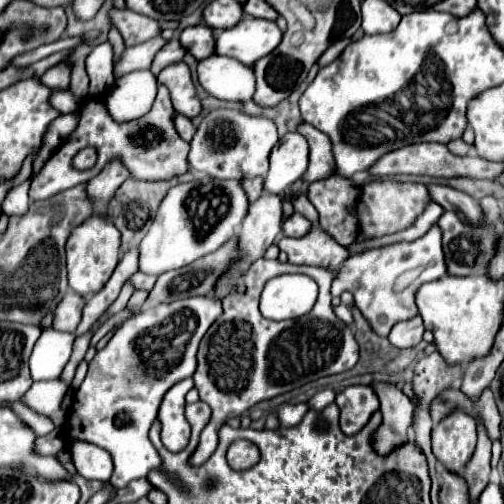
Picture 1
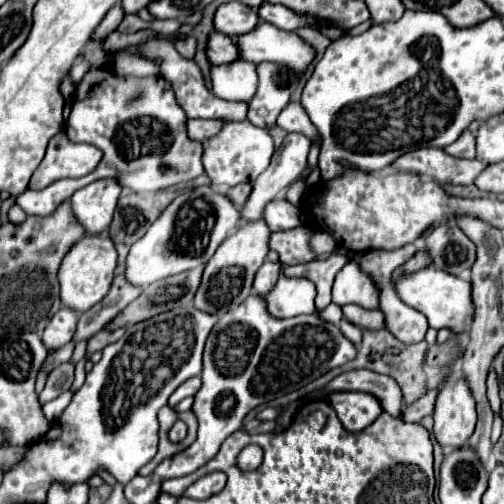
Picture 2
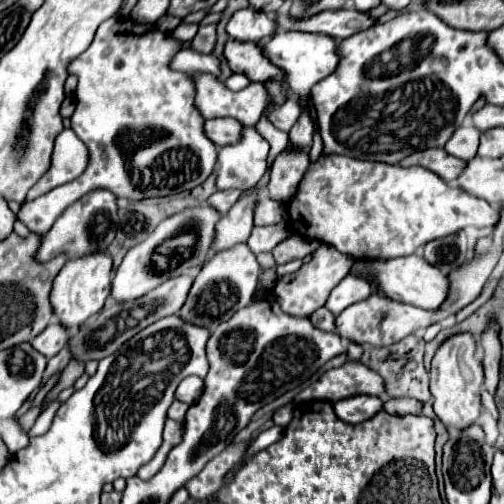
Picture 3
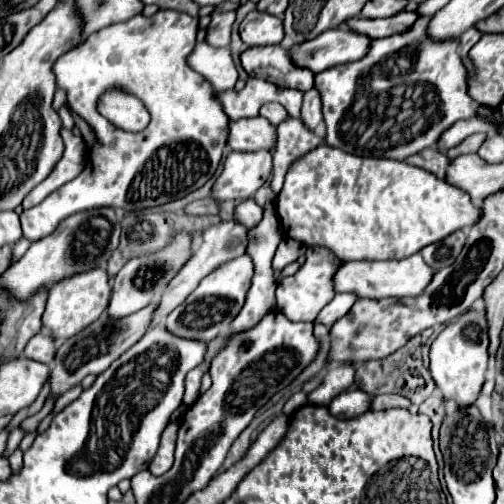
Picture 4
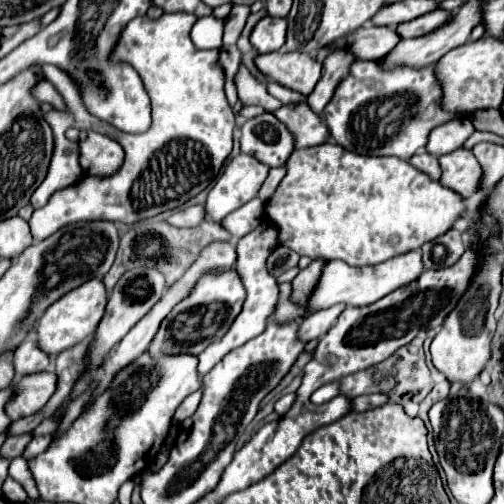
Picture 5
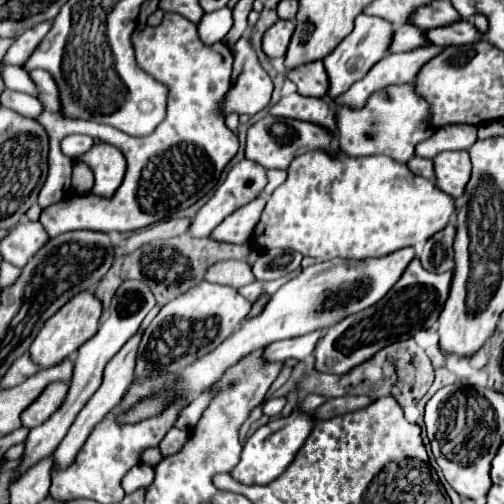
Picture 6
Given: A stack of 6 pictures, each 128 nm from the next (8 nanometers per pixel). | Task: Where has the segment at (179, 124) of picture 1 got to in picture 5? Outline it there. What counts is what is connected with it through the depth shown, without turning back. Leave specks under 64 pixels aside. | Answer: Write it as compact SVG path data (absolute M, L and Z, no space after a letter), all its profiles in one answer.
M262 114L242 126L240 148L262 164L284 166L296 148L296 138L274 114Z

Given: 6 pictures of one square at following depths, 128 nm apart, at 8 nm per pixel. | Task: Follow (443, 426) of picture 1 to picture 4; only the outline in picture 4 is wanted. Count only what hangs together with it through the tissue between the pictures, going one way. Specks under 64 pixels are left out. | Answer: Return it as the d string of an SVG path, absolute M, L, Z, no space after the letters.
M470 308L458 316L454 324L448 324L430 346L430 374L436 380L444 398L454 398L460 408L472 404L484 384L484 372L488 366L488 324L486 310Z

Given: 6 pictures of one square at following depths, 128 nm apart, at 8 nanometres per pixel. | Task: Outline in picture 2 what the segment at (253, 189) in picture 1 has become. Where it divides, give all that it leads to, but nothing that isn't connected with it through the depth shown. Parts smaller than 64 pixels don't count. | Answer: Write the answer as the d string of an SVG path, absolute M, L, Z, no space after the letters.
M238 184L238 186L232 186L226 194L230 196L230 200L234 204L238 204L238 208L242 208L246 198L248 198L248 194L250 194L250 190L252 190L252 184Z

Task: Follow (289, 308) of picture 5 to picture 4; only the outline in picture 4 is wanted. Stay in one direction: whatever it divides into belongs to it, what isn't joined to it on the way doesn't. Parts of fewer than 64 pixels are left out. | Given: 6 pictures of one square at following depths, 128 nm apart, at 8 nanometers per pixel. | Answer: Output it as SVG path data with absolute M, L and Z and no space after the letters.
M412 254L402 260L384 260L384 262L344 262L334 274L334 292L352 292L358 298L404 298L404 296L418 296L432 280L434 270L428 268L420 254Z

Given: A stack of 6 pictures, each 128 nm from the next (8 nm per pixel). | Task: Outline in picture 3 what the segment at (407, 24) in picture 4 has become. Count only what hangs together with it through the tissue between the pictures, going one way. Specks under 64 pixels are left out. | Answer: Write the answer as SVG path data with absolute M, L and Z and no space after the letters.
M342 8L338 12L316 14L308 20L294 20L286 12L284 14L276 12L276 22L278 22L278 26L282 26L286 30L320 32L320 34L328 34L336 40L344 40L344 38L350 38L358 32L372 28L376 24L376 18L362 14L362 12L356 12L354 8Z

